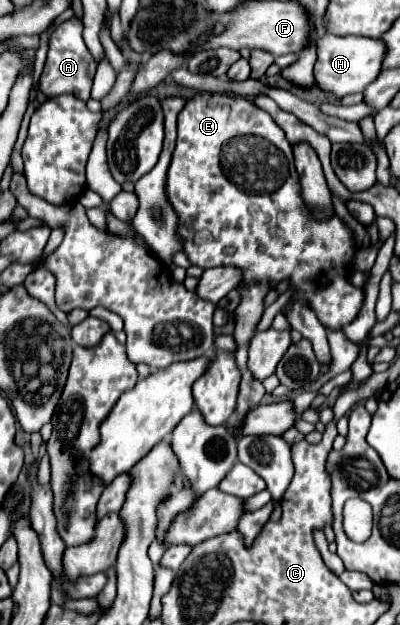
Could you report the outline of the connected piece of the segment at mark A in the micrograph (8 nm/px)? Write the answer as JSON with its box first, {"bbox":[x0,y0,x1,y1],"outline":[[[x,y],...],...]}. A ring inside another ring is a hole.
{"bbox":[40,19,96,101],"outline":[[[68,19],[68,21],[60,23],[54,29],[54,33],[50,35],[48,59],[46,59],[44,71],[40,75],[40,91],[46,97],[56,97],[56,95],[62,95],[62,93],[70,93],[70,95],[76,95],[82,101],[88,101],[94,73],[96,73],[96,61],[90,55],[90,51],[84,47],[82,21],[80,19]]]}

